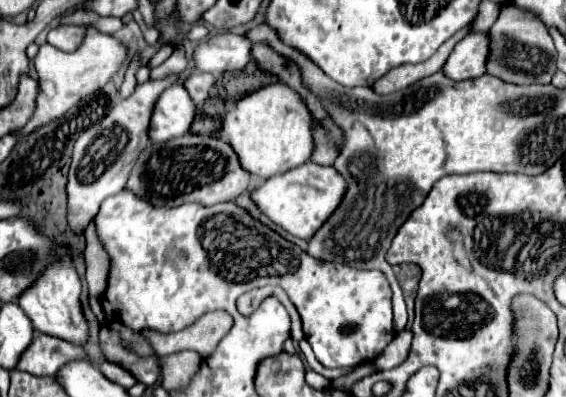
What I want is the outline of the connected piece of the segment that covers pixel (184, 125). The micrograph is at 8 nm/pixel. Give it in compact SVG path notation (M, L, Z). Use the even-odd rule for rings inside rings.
M172 84L168 86L154 104L148 136L150 142L166 142L168 138L186 134L196 116L198 108L192 106L188 94L184 94L184 86Z

